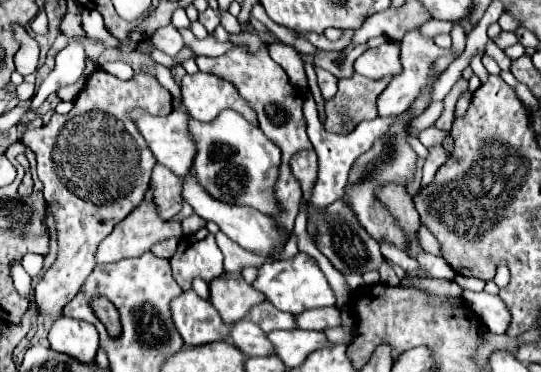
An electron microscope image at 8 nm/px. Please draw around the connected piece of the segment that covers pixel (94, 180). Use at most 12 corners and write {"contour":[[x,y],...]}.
{"contour":[[149,72],[87,78],[29,126],[59,250],[35,286],[43,322],[95,268],[149,188],[131,108],[167,116]]}

